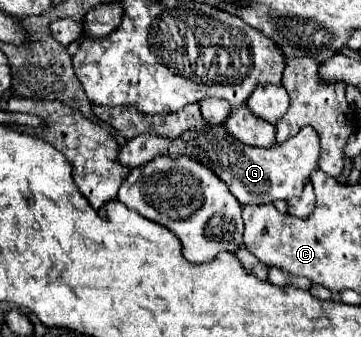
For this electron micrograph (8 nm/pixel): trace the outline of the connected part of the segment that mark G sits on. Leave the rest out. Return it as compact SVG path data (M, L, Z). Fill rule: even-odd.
M205 126L201 130L193 130L193 134L183 134L179 140L167 140L153 134L139 134L131 138L123 148L119 148L117 162L135 168L159 154L187 154L195 156L203 164L207 164L223 182L229 184L233 196L245 206L245 204L267 204L275 200L287 200L293 196L299 196L303 192L303 186L309 182L311 172L319 168L319 134L315 134L315 128L305 126L289 138L283 144L271 146L271 148L253 148L247 144L241 144L233 140L223 126Z

